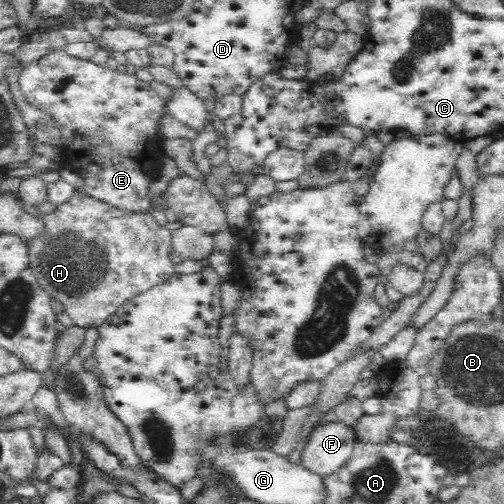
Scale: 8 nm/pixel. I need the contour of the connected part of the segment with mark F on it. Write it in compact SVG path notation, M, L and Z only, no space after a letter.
M324 422L311 434L304 447L302 460L309 473L318 477L334 474L352 456L357 434L342 422Z

